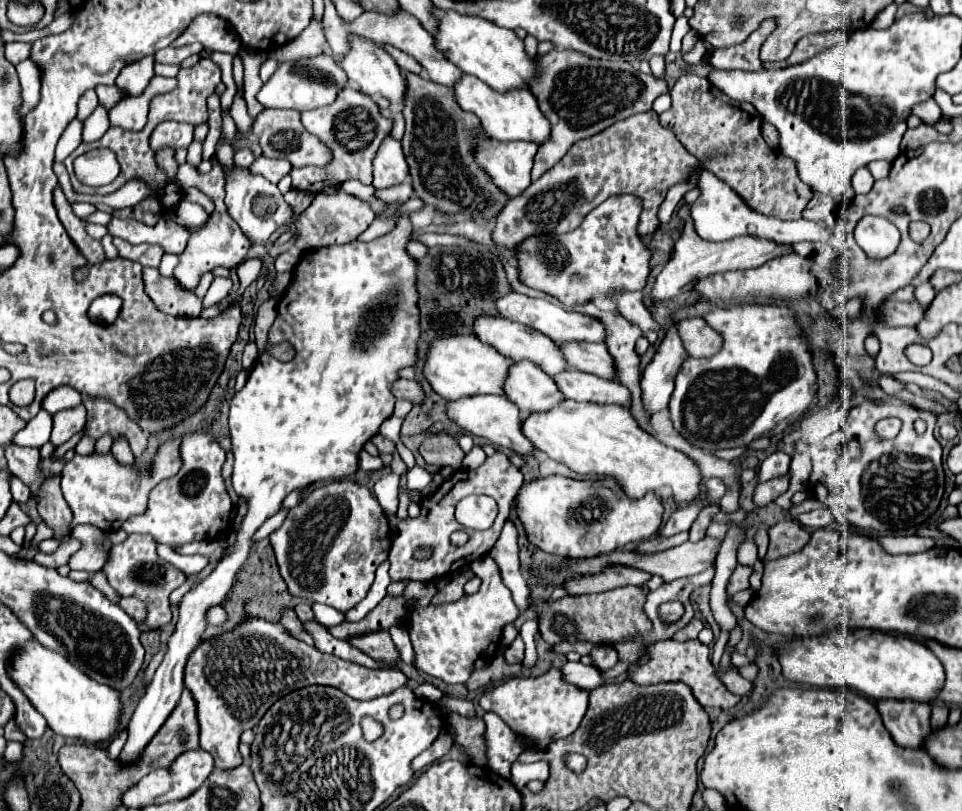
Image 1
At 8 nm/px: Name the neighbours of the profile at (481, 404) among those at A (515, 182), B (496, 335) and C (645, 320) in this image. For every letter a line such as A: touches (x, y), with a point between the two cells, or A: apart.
A: apart
B: apart
C: apart

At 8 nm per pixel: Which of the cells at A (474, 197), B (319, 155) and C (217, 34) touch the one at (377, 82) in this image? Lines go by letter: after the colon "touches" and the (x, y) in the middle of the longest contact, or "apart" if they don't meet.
A: touches (405, 87)
B: apart
C: apart

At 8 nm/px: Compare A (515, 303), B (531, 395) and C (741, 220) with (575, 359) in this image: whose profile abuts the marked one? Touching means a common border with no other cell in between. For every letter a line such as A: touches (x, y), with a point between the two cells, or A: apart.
A: touches (579, 341)
B: apart
C: apart

